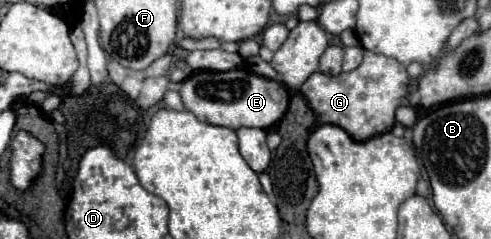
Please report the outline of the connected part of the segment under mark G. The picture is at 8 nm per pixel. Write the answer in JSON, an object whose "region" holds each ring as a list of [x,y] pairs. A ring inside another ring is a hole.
{"region":[[[365,52],[365,58],[359,68],[353,72],[341,72],[341,76],[325,76],[315,72],[301,86],[303,96],[323,124],[337,124],[353,136],[353,140],[369,140],[385,130],[395,126],[395,110],[407,96],[409,74],[403,64],[393,58]]]}

